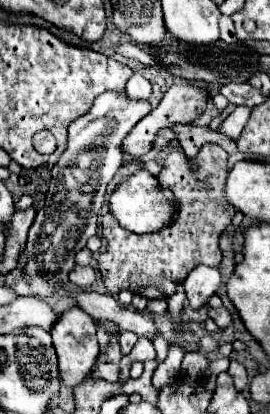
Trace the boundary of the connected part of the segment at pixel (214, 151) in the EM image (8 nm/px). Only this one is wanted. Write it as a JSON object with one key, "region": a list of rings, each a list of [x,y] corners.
{"region":[[[207,143],[195,155],[195,161],[187,157],[181,149],[173,147],[167,151],[163,169],[157,175],[161,185],[167,185],[177,203],[175,221],[169,227],[163,227],[155,233],[135,235],[125,231],[113,221],[113,215],[107,213],[101,219],[103,239],[107,241],[107,253],[99,257],[99,271],[103,275],[105,287],[111,293],[129,289],[141,293],[141,289],[153,287],[155,299],[171,297],[179,285],[183,285],[189,271],[203,263],[219,267],[221,249],[219,235],[233,221],[235,211],[223,201],[223,185],[227,179],[227,153],[215,143]]]}

